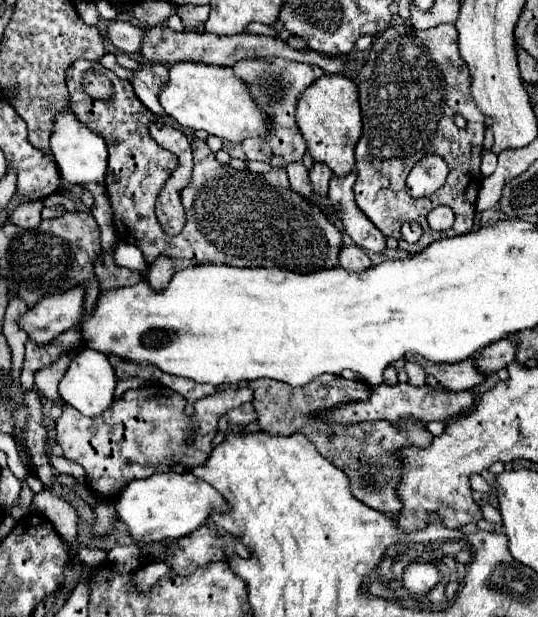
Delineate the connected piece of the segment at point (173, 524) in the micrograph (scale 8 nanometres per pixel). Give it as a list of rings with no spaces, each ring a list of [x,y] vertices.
[[[162,472],[146,480],[130,482],[116,500],[116,512],[132,532],[132,548],[138,548],[138,542],[148,544],[188,536],[210,518],[210,512],[228,512],[228,504],[210,484],[198,480],[192,472]]]

